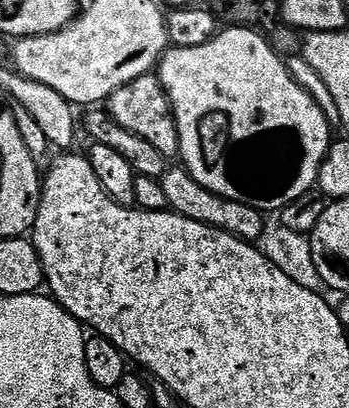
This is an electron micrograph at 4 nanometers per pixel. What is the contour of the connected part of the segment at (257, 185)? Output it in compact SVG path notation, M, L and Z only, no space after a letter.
M235 24L230 28L223 29L220 29L215 37L210 38L205 44L197 44L193 48L176 46L168 49L159 59L157 73L171 101L171 111L175 113L175 123L179 133L178 157L181 159L182 165L193 176L193 180L197 180L197 184L209 188L209 192L219 194L222 198L237 200L241 204L249 204L264 212L270 212L270 210L282 212L289 204L293 204L293 200L297 200L298 197L305 196L309 191L316 189L322 162L333 143L333 135L331 136L333 127L326 119L325 112L318 106L318 101L290 74L280 51L276 50L268 39L266 42L259 35L258 29L248 28L243 24Z

